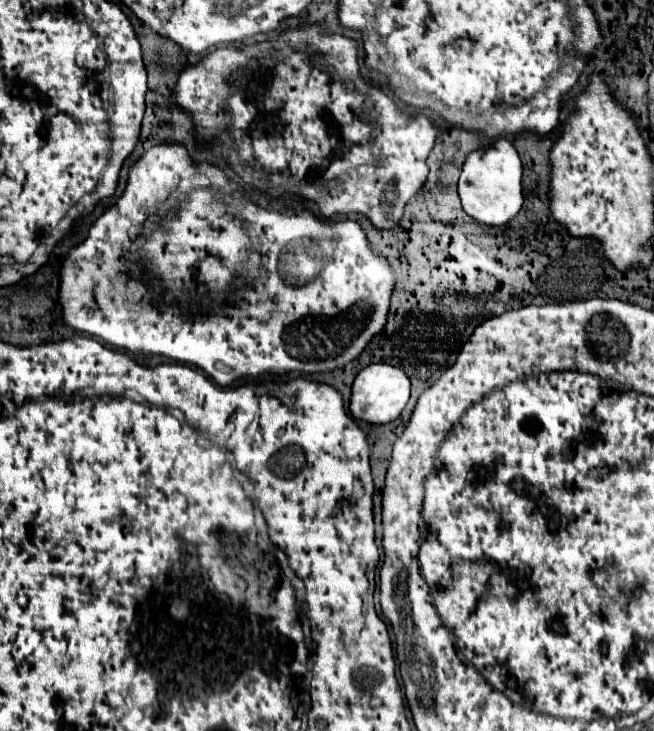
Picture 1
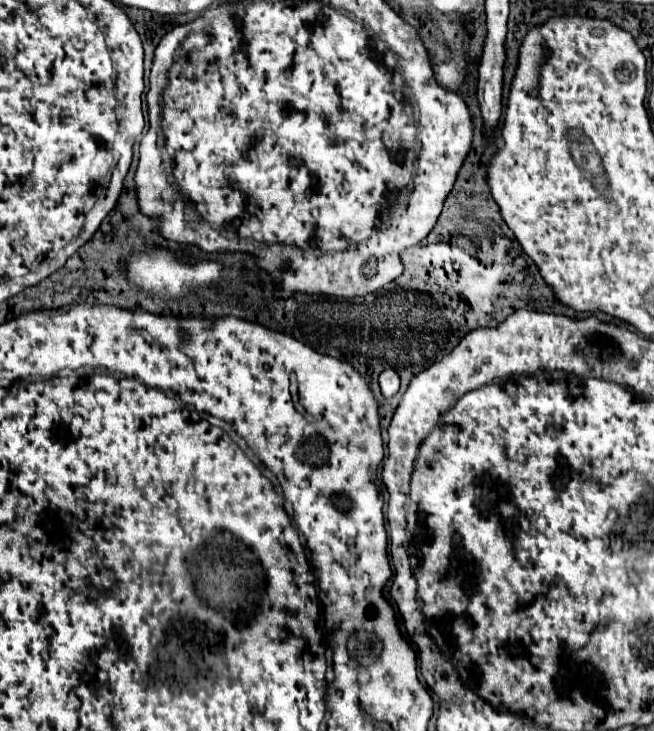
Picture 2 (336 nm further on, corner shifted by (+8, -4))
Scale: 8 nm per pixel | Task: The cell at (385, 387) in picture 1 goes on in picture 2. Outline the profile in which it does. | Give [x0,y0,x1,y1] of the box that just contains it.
[380,369,400,399]

